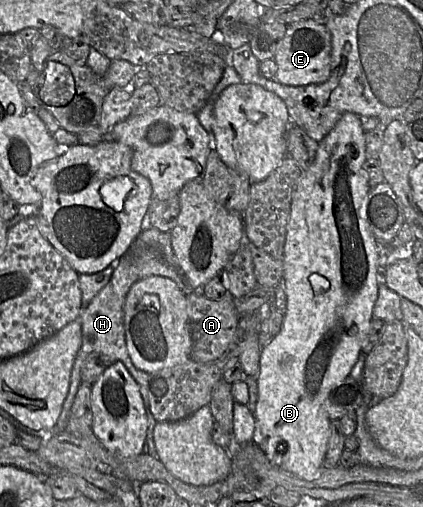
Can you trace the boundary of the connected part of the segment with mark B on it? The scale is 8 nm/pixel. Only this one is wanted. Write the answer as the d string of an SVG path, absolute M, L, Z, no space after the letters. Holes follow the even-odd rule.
M347 112L336 123L329 134L318 143L315 159L311 166L302 172L302 176L293 194L290 217L287 224L286 242L283 255L283 286L287 297L287 308L279 333L261 348L259 371L257 374L257 402L254 412L255 431L253 443L255 443L266 455L267 459L275 466L294 474L303 480L311 480L323 465L328 438L330 434L330 418L325 409L325 400L330 390L340 384L349 376L353 365L356 363L361 349L367 343L369 335L372 311L378 297L378 284L383 278L381 267L378 266L379 244L377 244L366 219L367 196L370 190L368 175L363 165L365 156L365 131L362 128L361 118L357 114ZM278 446L284 447L283 456L279 454Z

